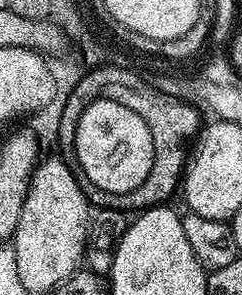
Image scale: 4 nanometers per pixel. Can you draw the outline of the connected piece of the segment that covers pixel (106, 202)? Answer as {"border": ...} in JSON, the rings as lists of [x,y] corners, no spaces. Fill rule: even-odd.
{"border":[[[83,83],[83,87],[73,88],[65,98],[65,109],[61,114],[63,120],[78,121],[84,107],[91,104],[91,95],[95,95],[95,91],[99,91],[100,99],[117,101],[117,105],[125,105],[125,109],[133,109],[133,113],[137,113],[145,121],[145,125],[149,125],[153,133],[155,156],[153,157],[153,169],[149,169],[149,177],[145,177],[145,181],[137,191],[131,191],[128,195],[110,195],[101,189],[87,185],[84,186],[83,192],[88,203],[96,208],[108,207],[128,213],[138,213],[147,210],[148,207],[166,204],[167,198],[174,191],[176,194],[183,182],[189,162],[189,148],[201,130],[200,110],[195,105],[175,96],[163,99],[163,91],[159,95],[143,95],[143,91],[131,91],[131,87],[119,87],[119,83],[107,83],[107,87],[95,87],[95,83]]]}

